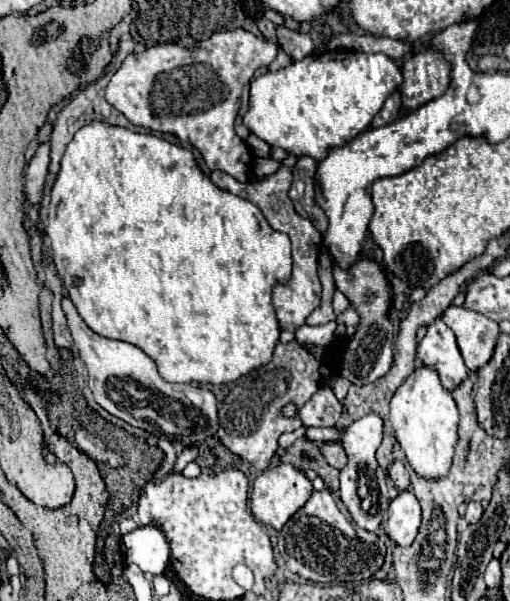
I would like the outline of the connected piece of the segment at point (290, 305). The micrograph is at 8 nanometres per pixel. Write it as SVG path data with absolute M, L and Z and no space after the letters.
M289 155L287 159L281 161L281 167L277 173L263 177L261 181L255 183L239 183L237 179L233 179L231 175L223 173L223 171L213 171L211 173L211 181L225 189L231 191L233 195L239 195L247 201L251 201L253 205L257 205L261 209L261 213L265 215L265 219L269 221L269 225L277 231L283 231L289 235L291 245L293 245L293 275L289 279L287 285L277 285L273 289L273 307L277 313L277 321L279 327L283 331L295 331L301 325L305 325L307 315L319 307L319 297L321 297L321 283L317 277L317 255L319 255L319 245L321 245L321 233L315 229L315 225L309 219L303 219L301 215L295 213L293 201L289 199L287 191L291 187L291 169L299 159L295 155Z

